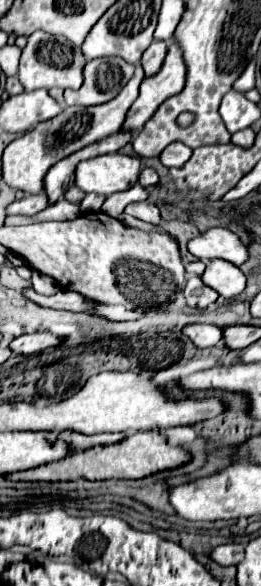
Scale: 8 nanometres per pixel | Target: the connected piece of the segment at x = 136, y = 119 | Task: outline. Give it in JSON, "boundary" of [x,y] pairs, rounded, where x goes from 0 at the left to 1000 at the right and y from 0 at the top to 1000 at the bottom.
{"boundary":[[[655,75],[617,119],[594,130],[571,130],[540,140],[533,167],[494,184],[464,218],[494,225],[533,225],[556,215],[556,208],[594,195],[609,177],[632,167],[693,157],[701,147],[709,147],[709,106],[693,99],[686,78]]]}

